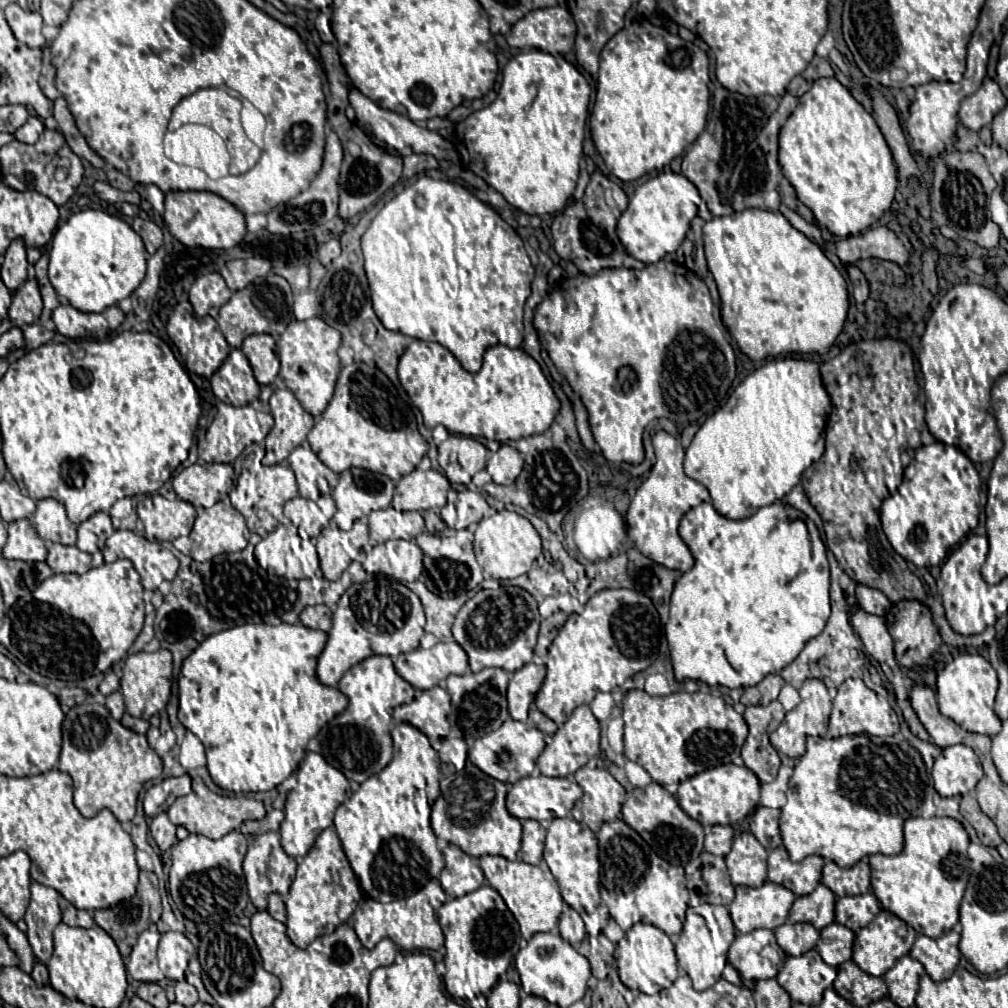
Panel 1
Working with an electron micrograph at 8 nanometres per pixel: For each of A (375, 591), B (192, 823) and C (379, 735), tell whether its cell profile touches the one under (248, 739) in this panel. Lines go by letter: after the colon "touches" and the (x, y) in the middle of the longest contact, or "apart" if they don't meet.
A: touches (316, 665)
B: touches (247, 794)
C: touches (340, 712)

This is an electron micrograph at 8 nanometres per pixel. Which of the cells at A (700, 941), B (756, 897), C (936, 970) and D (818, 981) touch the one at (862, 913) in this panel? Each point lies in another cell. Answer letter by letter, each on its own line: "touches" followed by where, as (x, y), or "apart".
A: apart
B: apart
C: apart
D: apart

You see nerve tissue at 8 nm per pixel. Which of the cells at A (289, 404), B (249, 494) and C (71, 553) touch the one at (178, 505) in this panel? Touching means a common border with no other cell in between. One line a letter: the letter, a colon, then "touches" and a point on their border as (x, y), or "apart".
A: apart
B: apart
C: apart

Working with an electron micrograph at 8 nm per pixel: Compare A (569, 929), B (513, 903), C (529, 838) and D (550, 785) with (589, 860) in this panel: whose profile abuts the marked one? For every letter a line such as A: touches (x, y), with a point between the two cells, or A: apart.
A: touches (571, 907)
B: touches (555, 880)
C: touches (544, 842)
D: touches (560, 817)

